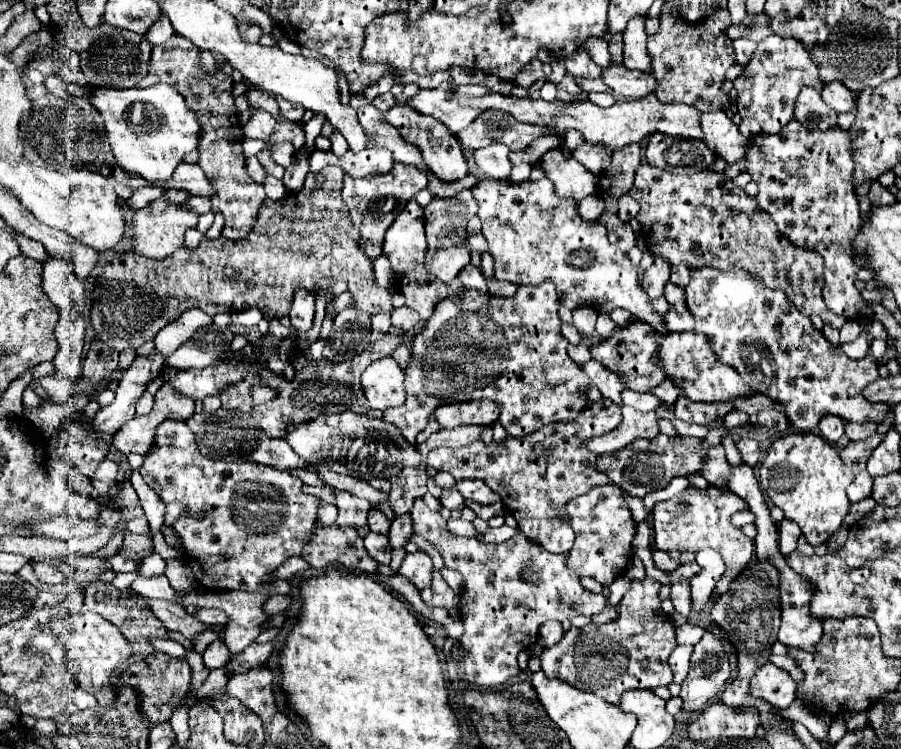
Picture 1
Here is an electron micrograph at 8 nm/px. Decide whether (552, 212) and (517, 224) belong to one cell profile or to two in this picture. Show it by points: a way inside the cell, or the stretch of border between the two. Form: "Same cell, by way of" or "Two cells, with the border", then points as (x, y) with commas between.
Same cell, by way of (534, 221)

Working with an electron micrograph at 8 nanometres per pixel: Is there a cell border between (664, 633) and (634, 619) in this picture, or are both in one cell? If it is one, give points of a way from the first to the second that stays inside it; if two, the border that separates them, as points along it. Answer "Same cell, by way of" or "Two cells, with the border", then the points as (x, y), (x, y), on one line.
Same cell, by way of (651, 619)

